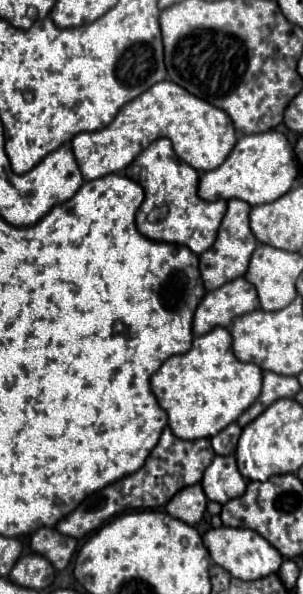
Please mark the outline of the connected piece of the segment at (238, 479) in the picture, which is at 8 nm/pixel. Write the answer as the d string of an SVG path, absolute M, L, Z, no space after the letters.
M216 456L206 468L200 484L208 500L220 504L244 494L246 490L246 480L240 476L234 456Z

